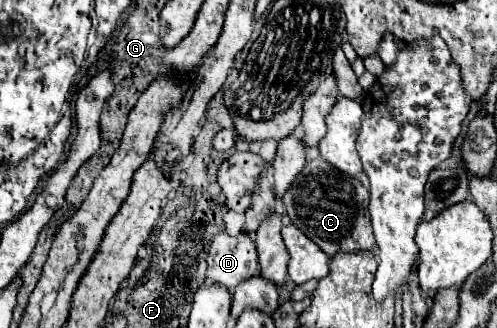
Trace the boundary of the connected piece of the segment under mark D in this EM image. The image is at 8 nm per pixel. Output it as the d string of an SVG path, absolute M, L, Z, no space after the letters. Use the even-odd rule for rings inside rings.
M222 232L214 236L208 248L208 280L234 290L240 282L252 278L258 270L258 254L246 234L230 236Z

